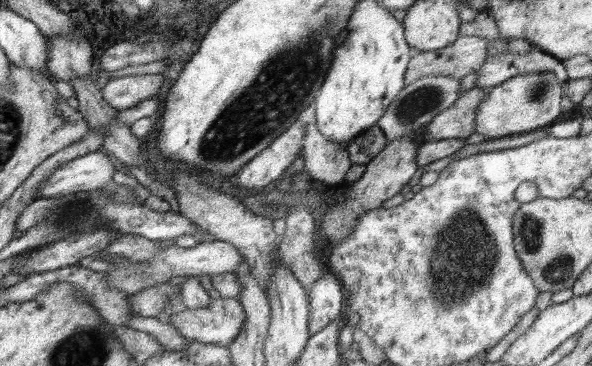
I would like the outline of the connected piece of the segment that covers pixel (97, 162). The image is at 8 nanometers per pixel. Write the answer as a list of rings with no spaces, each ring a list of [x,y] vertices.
[[[102,152],[79,156],[57,167],[42,183],[36,195],[49,199],[71,195],[76,191],[91,191],[111,186],[116,168]]]

